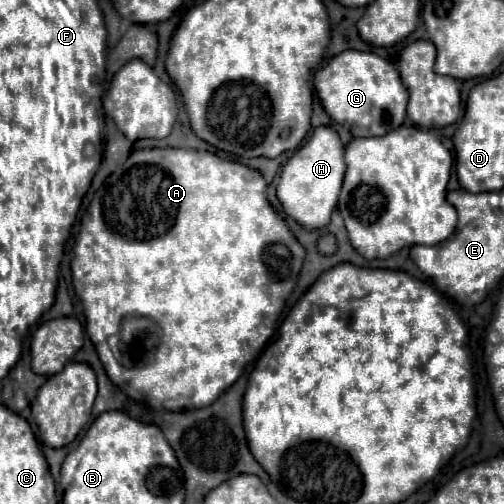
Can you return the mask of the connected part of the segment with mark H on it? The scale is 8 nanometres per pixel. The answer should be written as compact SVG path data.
M329 125L317 127L313 135L305 141L305 145L295 151L295 155L285 163L281 171L281 179L277 183L277 197L283 203L285 213L297 219L305 229L325 227L329 223L331 211L337 205L343 173L345 173L343 143L337 131Z

